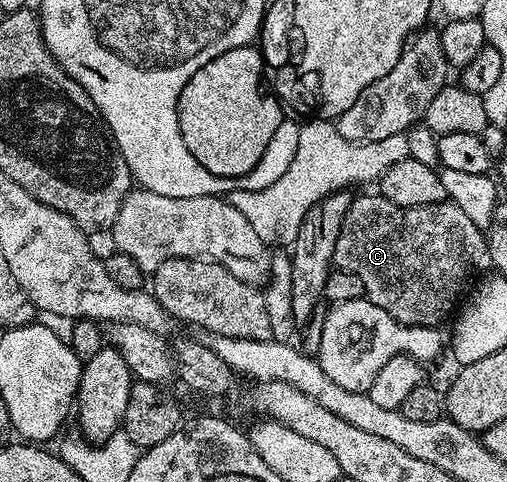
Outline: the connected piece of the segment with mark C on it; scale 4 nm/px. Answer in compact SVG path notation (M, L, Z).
M378 193L352 198L351 208L343 222L341 237L335 250L340 271L353 273L361 281L363 294L373 305L385 309L406 327L438 328L439 322L456 310L459 294L474 267L488 262L487 239L484 228L473 225L465 209L450 201L426 203L416 207L398 207Z

